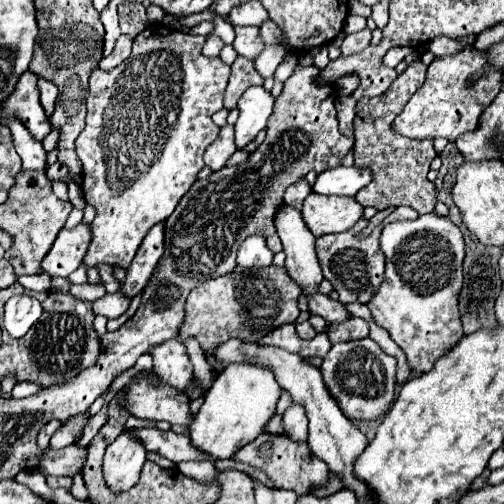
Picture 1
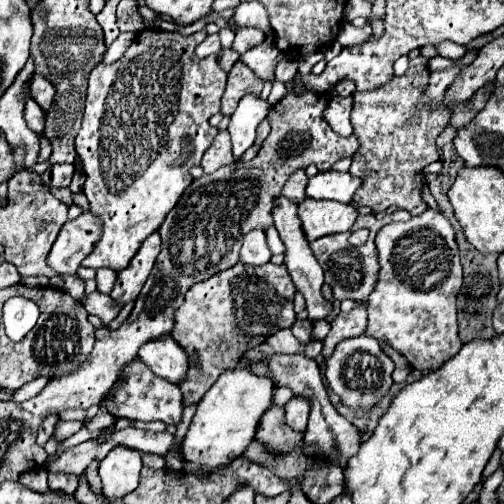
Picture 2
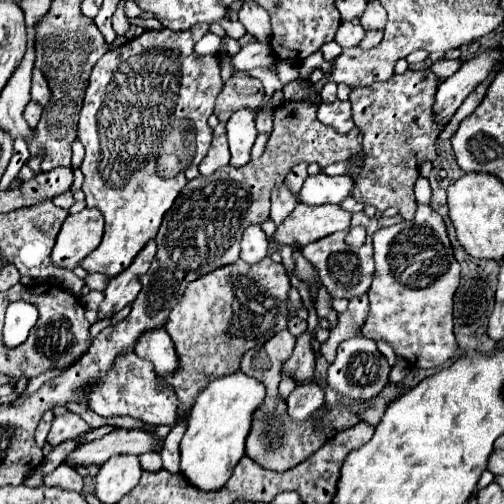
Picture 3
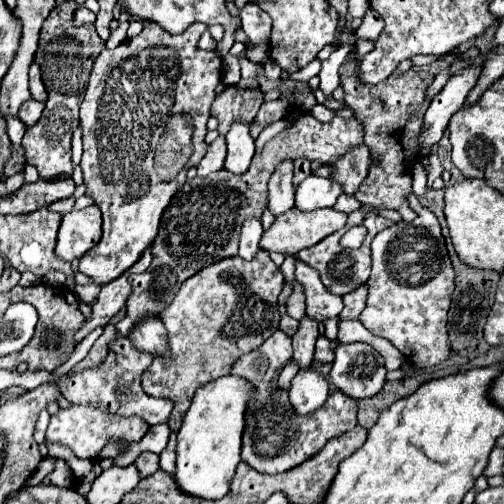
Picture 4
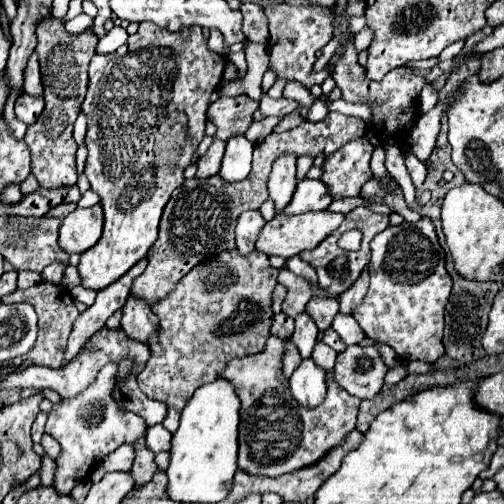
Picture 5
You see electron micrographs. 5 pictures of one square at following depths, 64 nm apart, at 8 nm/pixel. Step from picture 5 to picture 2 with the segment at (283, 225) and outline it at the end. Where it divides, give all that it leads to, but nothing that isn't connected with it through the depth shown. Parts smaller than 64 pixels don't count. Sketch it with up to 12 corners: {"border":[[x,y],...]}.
{"border":[[306,198],[298,216],[308,240],[350,232],[350,202]]}

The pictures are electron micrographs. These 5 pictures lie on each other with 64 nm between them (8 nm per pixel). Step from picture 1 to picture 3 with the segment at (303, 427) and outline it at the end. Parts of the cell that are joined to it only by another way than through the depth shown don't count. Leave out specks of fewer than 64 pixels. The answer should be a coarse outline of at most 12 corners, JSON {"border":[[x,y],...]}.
{"border":[[300,384],[286,404],[292,420],[306,422],[324,404],[318,384]]}

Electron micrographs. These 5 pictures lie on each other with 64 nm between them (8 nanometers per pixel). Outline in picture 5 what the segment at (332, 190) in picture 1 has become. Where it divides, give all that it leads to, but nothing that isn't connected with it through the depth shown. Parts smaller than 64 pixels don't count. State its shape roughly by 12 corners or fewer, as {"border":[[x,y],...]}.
{"border":[[298,182],[286,214],[326,210],[334,198],[324,182]]}

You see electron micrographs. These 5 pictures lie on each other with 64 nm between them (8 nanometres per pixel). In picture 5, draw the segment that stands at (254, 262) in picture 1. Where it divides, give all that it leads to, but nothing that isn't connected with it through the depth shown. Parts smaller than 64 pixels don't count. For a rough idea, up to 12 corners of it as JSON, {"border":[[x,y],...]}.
{"border":[[256,210],[240,214],[236,246],[242,256],[254,250],[264,226]]}

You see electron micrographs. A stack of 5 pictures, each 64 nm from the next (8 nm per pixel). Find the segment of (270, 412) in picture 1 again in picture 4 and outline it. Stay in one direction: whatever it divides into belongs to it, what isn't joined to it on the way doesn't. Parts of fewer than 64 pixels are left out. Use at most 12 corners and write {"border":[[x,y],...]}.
{"border":[[234,374],[196,390],[174,480],[218,500],[240,462],[256,388]]}

